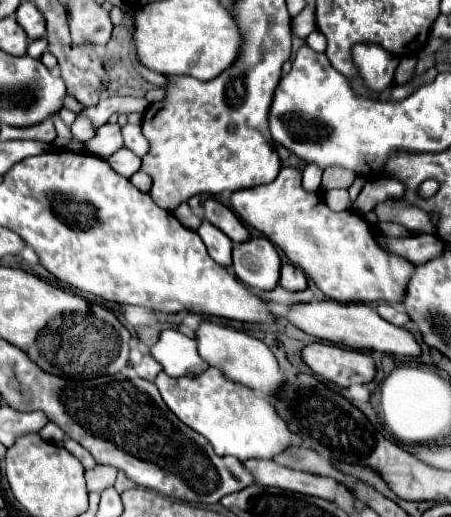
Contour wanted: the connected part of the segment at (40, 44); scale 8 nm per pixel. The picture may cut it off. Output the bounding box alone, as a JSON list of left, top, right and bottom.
[27,37,47,59]

